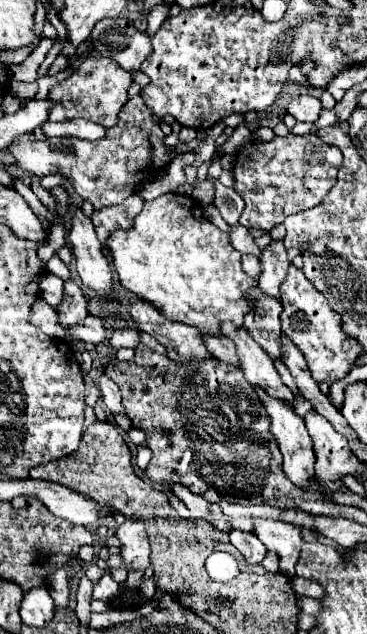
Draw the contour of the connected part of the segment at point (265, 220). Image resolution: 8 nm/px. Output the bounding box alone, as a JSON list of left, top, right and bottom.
[234,135,342,233]

